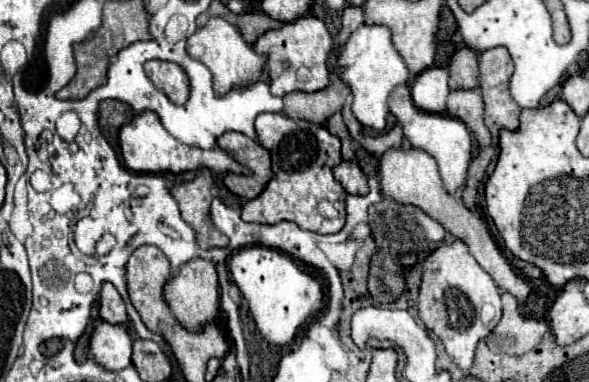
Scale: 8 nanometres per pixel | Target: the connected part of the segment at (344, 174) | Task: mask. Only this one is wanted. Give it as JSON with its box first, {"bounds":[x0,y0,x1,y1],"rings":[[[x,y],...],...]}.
{"bounds":[334,161,368,195],"rings":[[[342,161],[340,165],[334,167],[334,179],[344,187],[346,193],[352,195],[366,195],[368,193],[368,183],[366,175],[354,161]]]}

